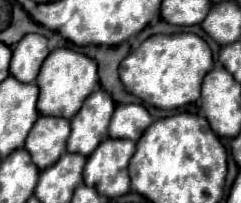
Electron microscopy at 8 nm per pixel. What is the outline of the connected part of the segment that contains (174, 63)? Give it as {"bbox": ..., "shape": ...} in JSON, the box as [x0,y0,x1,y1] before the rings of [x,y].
{"bbox":[119,34,213,110],"shape":[[[195,34],[151,36],[119,66],[119,78],[125,90],[153,108],[175,110],[199,100],[201,82],[213,67],[213,56],[203,38]]]}

